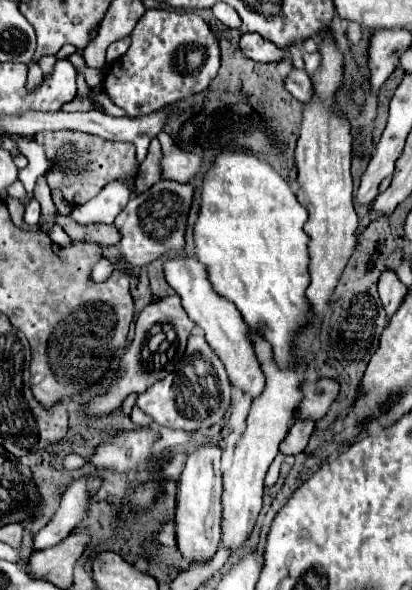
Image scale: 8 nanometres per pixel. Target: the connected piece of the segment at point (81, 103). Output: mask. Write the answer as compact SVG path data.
M77 74L76 83L76 100L72 100L72 102L64 104L61 110L72 112L72 110L90 110L90 108L100 106L104 112L108 112L108 114L112 114L112 116L127 116L122 108L114 106L114 104L108 100L108 94L106 94L100 86L98 86L98 88L90 88L90 86L86 84L82 74Z

